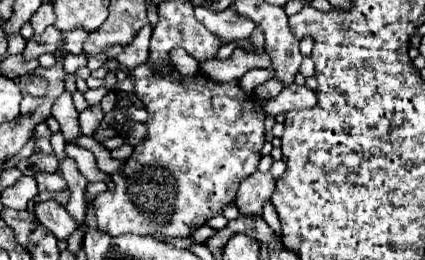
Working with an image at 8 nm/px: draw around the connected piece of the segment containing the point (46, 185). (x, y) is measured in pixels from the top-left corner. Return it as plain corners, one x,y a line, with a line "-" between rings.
39,172
39,174
35,176
35,180
37,180
39,192
61,192
61,190
67,190
67,182
59,172
55,172
55,174

